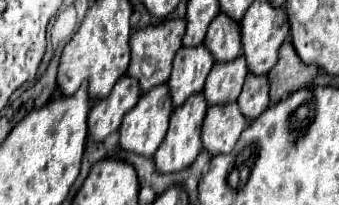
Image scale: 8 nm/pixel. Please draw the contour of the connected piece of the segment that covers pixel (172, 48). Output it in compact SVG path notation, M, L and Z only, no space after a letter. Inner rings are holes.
M170 19L156 27L138 29L130 37L132 61L128 67L128 75L136 77L140 83L140 91L148 93L152 87L166 83L172 69L172 59L176 51L182 47L182 37L186 31L184 19ZM148 59L154 67L152 77L144 77L140 71L140 63Z

